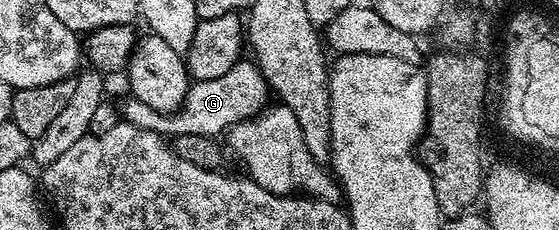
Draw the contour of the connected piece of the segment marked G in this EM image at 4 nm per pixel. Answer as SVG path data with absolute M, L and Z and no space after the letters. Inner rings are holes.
M241 61L222 77L213 77L211 81L195 81L188 88L188 95L179 109L171 113L162 113L150 109L142 101L125 98L122 105L123 122L138 125L140 129L150 129L156 134L173 137L180 134L204 134L220 137L239 122L254 118L270 103L270 88L264 74L252 61Z

